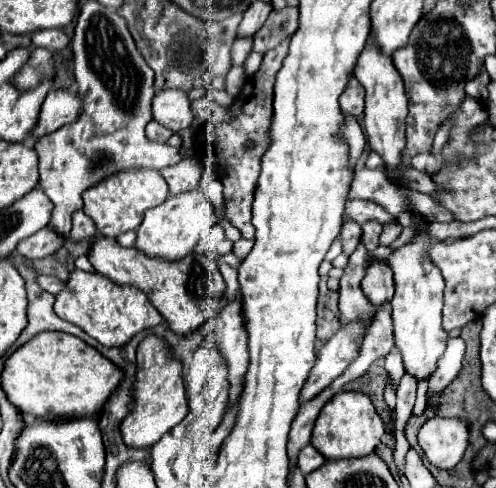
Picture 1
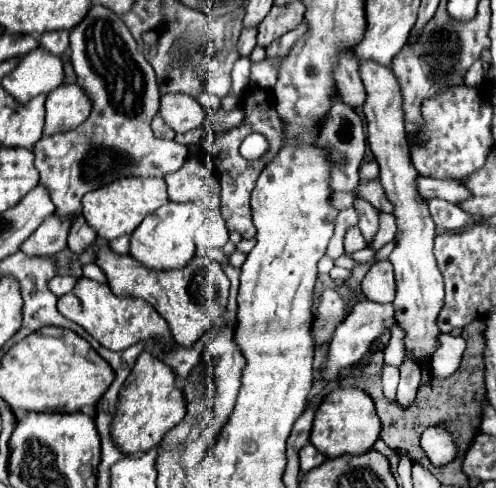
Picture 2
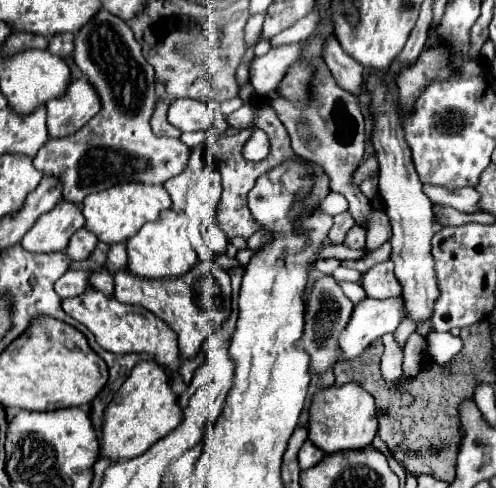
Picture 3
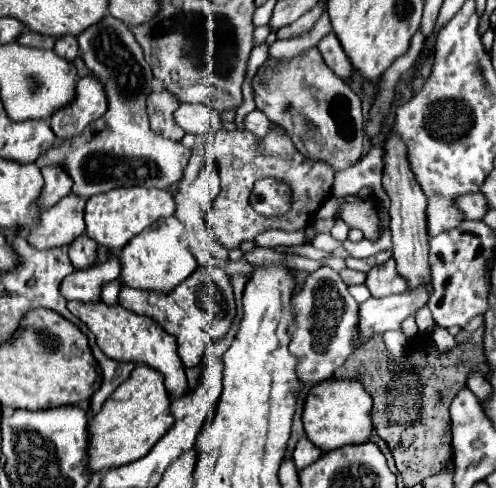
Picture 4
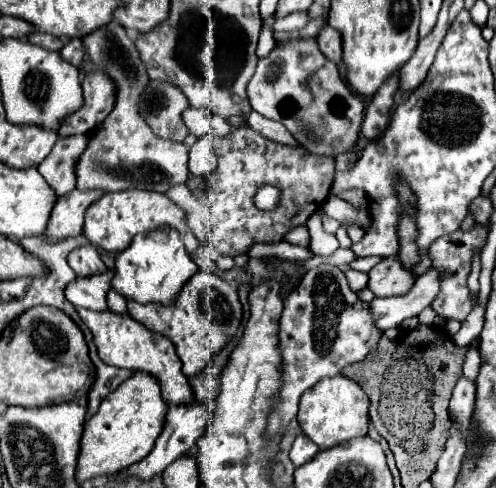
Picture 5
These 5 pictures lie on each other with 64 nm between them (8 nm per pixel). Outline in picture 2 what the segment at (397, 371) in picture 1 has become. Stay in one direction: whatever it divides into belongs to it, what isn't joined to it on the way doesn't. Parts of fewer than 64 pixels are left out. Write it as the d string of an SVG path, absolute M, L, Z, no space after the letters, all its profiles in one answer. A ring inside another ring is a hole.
M394 326L390 330L390 342L384 352L384 362L392 366L400 366L404 358L404 330L400 326Z

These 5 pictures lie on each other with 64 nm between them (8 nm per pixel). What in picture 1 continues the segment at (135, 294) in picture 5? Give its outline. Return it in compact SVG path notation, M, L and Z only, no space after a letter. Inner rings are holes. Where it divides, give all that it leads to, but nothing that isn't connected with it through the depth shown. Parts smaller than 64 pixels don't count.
M200 190L186 192L180 196L170 196L164 204L146 210L144 220L136 230L138 236L134 248L144 252L144 256L178 262L194 250L200 236L200 226L204 226L206 222L214 222L214 210L210 200Z

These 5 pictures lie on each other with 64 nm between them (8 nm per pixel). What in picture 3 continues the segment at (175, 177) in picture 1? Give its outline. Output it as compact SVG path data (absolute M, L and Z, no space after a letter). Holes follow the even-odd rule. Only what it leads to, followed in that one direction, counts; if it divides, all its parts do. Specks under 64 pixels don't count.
M184 170L176 178L168 180L168 184L164 184L164 188L170 194L170 198L174 200L174 210L176 212L184 212L186 210L186 194L188 194L190 182L192 182L192 172Z

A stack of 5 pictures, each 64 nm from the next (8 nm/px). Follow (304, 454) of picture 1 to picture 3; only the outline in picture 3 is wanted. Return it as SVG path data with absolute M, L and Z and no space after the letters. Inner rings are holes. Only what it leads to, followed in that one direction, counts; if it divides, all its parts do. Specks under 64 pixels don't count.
M306 440L306 442L302 444L302 448L298 450L298 462L300 462L300 468L302 468L302 470L312 468L312 466L318 464L322 458L324 458L324 452L320 452L320 448L316 448L310 440Z

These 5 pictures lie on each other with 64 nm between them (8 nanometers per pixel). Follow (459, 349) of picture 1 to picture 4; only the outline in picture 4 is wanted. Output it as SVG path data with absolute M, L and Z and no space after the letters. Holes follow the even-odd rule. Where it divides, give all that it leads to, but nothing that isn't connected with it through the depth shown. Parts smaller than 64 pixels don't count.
M434 328L434 332L432 332L432 340L434 340L434 342L438 344L438 348L442 348L442 350L456 346L454 336L448 334L448 330L444 330L444 328Z

